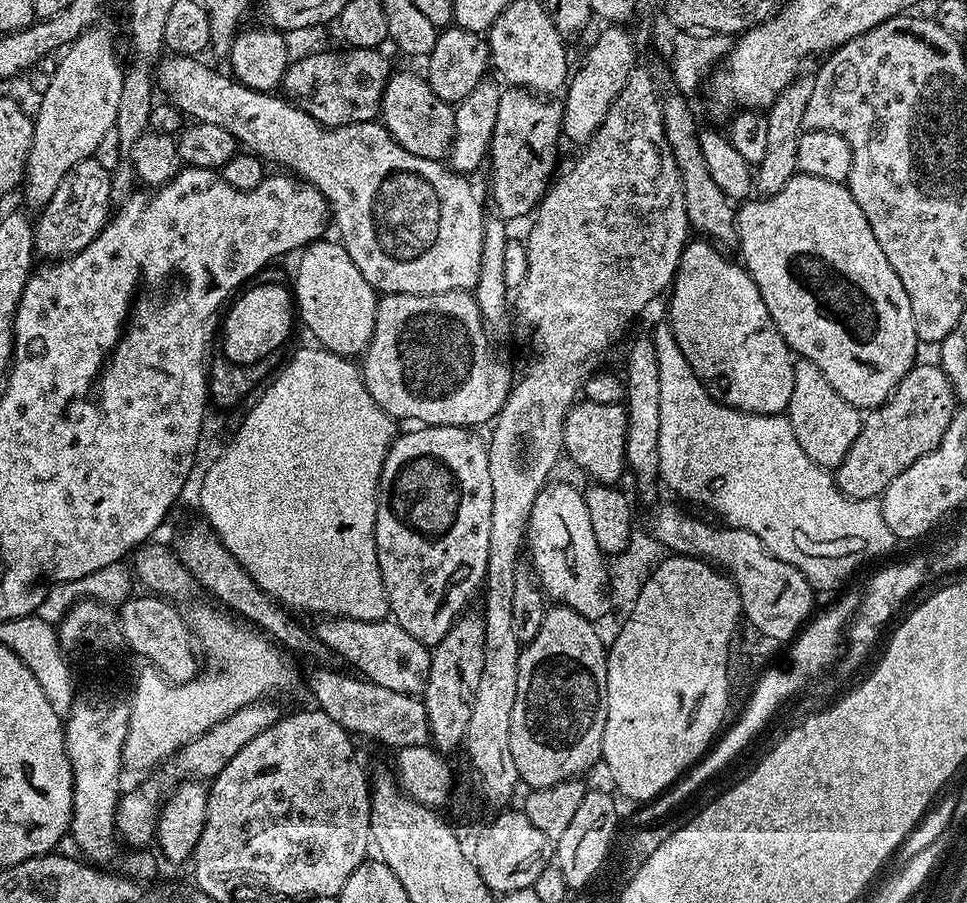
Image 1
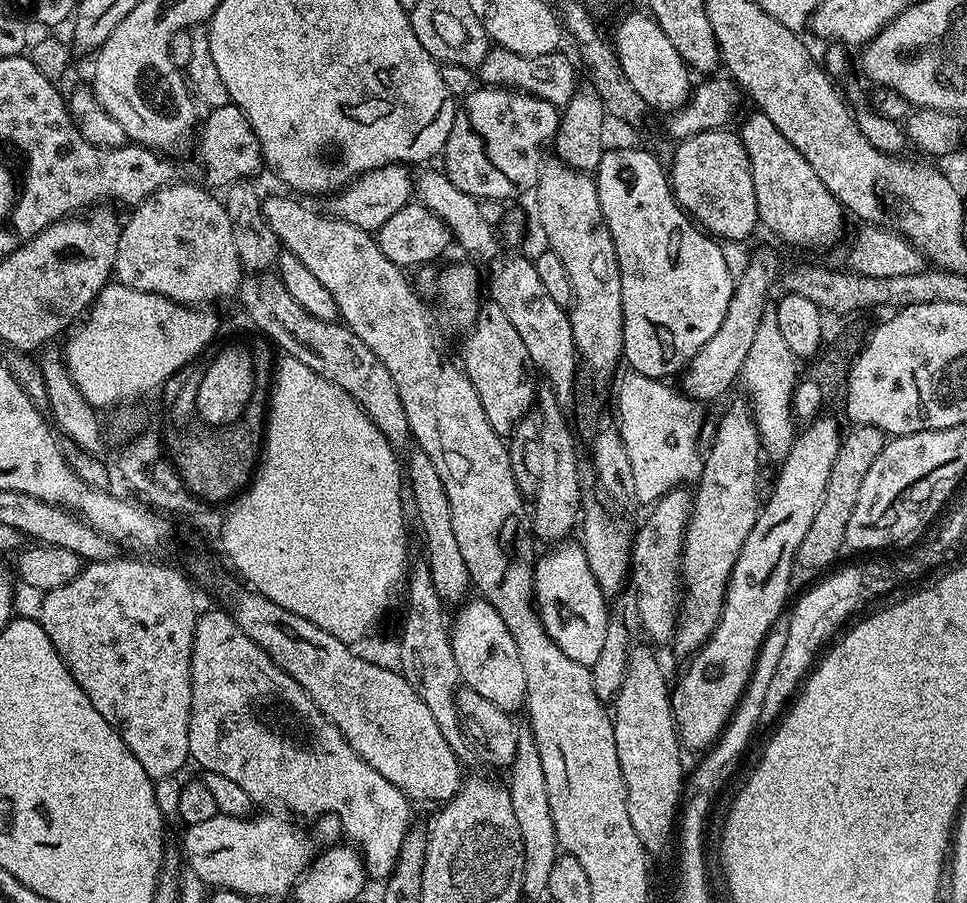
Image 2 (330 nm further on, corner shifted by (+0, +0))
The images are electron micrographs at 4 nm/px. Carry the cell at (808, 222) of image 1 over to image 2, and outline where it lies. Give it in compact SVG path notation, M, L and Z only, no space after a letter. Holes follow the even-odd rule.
M756 110L753 113L753 116L746 117L744 125L738 128L738 135L744 143L744 149L750 162L752 181L756 191L754 206L760 215L760 224L768 227L774 235L781 236L786 243L797 244L800 248L820 248L823 244L838 239L840 223L843 222L844 216L846 217L845 209L841 208L834 198L834 194L830 194L830 190L826 190L826 186L822 186L822 178L818 178L818 174L814 174L810 162L806 162L806 158L802 158L802 154L798 154L798 150L794 150L794 146L790 146L790 142L786 142L782 130L778 130L778 126L774 126L774 122L770 122L770 118L766 118L764 112Z

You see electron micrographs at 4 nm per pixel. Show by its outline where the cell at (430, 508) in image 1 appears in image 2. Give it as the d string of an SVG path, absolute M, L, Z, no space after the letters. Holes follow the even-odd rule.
M475 599L461 603L455 609L456 617L450 620L452 649L454 662L458 662L458 674L463 687L477 691L487 701L498 706L499 710L516 714L526 704L526 678L522 675L522 662L518 662L518 646L514 646L514 638L510 630L506 630L502 614L498 614L498 610L494 610L488 600Z

